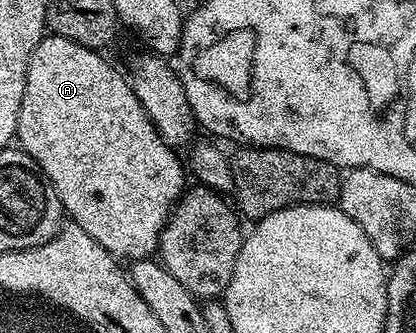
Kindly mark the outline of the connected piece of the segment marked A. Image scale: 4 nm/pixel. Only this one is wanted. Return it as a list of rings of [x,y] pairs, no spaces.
[[[48,34],[33,51],[32,59],[29,61],[27,84],[24,89],[24,100],[21,101],[21,117],[19,118],[19,134],[17,136],[18,146],[26,155],[33,157],[37,161],[40,171],[46,179],[50,179],[57,197],[61,201],[64,212],[69,216],[70,222],[81,225],[93,241],[100,243],[111,255],[120,260],[134,261],[145,259],[156,254],[159,246],[159,234],[163,231],[163,226],[167,224],[171,217],[171,210],[179,202],[180,195],[185,190],[183,175],[185,179],[185,163],[177,156],[176,148],[170,147],[157,133],[153,121],[145,113],[141,101],[137,101],[135,90],[131,88],[128,76],[123,75],[111,63],[106,63],[98,50],[91,50],[85,45],[78,44],[77,41],[67,40],[57,34]]]

